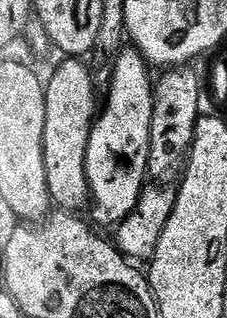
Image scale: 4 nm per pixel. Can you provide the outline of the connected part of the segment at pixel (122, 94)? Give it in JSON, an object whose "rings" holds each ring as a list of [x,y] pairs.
{"rings":[[[125,47],[117,59],[113,79],[106,90],[107,101],[103,103],[100,115],[94,120],[92,132],[88,139],[87,157],[85,158],[85,172],[88,177],[91,198],[92,222],[96,226],[115,227],[134,211],[138,204],[142,189],[147,185],[150,159],[151,116],[154,113],[155,86],[151,77],[150,64],[134,47]]]}

